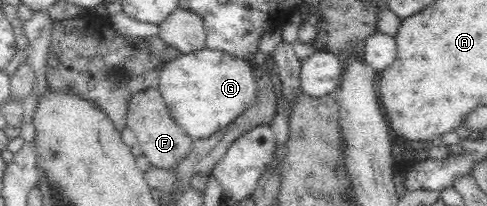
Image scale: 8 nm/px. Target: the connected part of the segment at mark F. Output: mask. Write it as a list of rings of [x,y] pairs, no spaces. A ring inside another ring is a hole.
[[[149,87],[136,92],[128,102],[127,125],[136,136],[137,144],[148,158],[151,166],[170,170],[188,155],[193,140],[185,134],[169,114],[166,102],[157,87]]]

